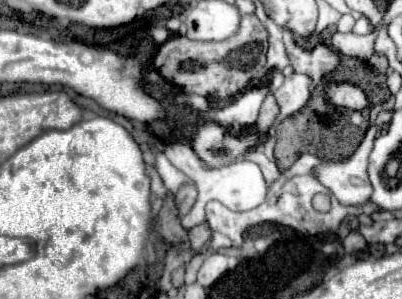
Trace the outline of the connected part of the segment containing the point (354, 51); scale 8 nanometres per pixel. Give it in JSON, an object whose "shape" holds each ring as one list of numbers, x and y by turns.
{"shape":[[337,33,331,37,331,47,337,53,349,55,349,57,371,57,373,55,373,41,375,35,353,35,353,33]]}

